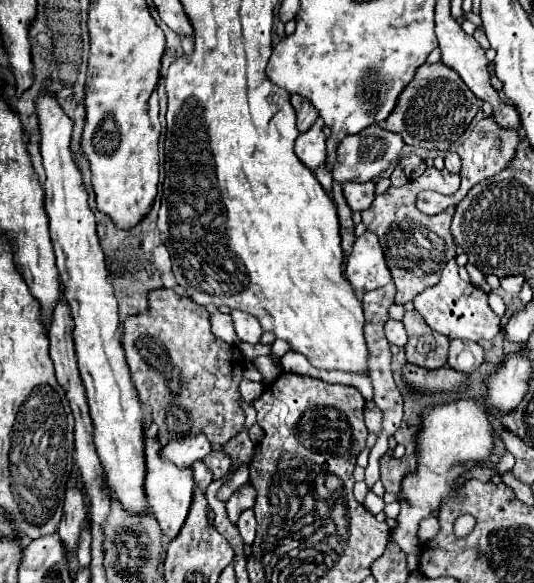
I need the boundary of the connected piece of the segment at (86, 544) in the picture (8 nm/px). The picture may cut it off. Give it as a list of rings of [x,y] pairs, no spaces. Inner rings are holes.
[[[86,526],[82,527],[80,538],[77,546],[77,560],[81,567],[89,567],[91,563],[91,543],[92,535]]]

